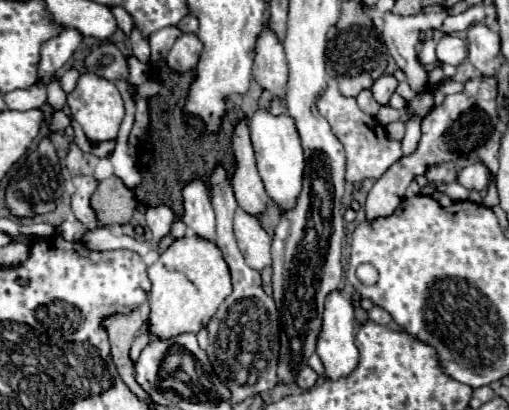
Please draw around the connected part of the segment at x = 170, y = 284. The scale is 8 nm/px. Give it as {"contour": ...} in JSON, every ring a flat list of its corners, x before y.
{"contour":[[198,236,176,240,152,266,148,266,152,282,148,296,148,330,152,338,168,340,184,332,198,334,214,316,222,300,232,292,230,272,214,242]]}

